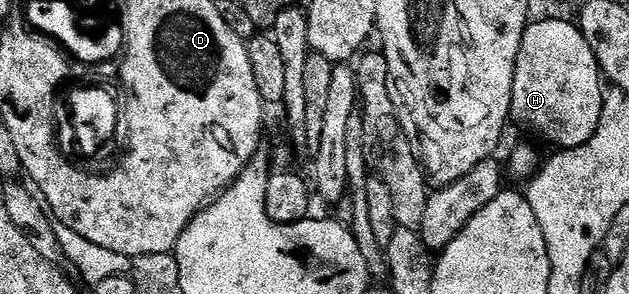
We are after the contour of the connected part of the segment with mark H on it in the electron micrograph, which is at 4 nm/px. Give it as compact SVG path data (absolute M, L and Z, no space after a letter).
M543 18L540 22L532 21L528 25L527 31L523 34L521 48L517 52L517 64L513 72L513 92L511 93L511 118L519 126L524 126L527 130L532 130L539 138L544 138L547 142L552 142L553 147L564 150L575 149L578 146L585 145L586 142L594 136L599 126L602 116L603 101L605 95L605 82L601 77L599 61L595 58L593 48L589 48L589 40L585 40L583 31L579 29L574 21L566 22L563 18Z

